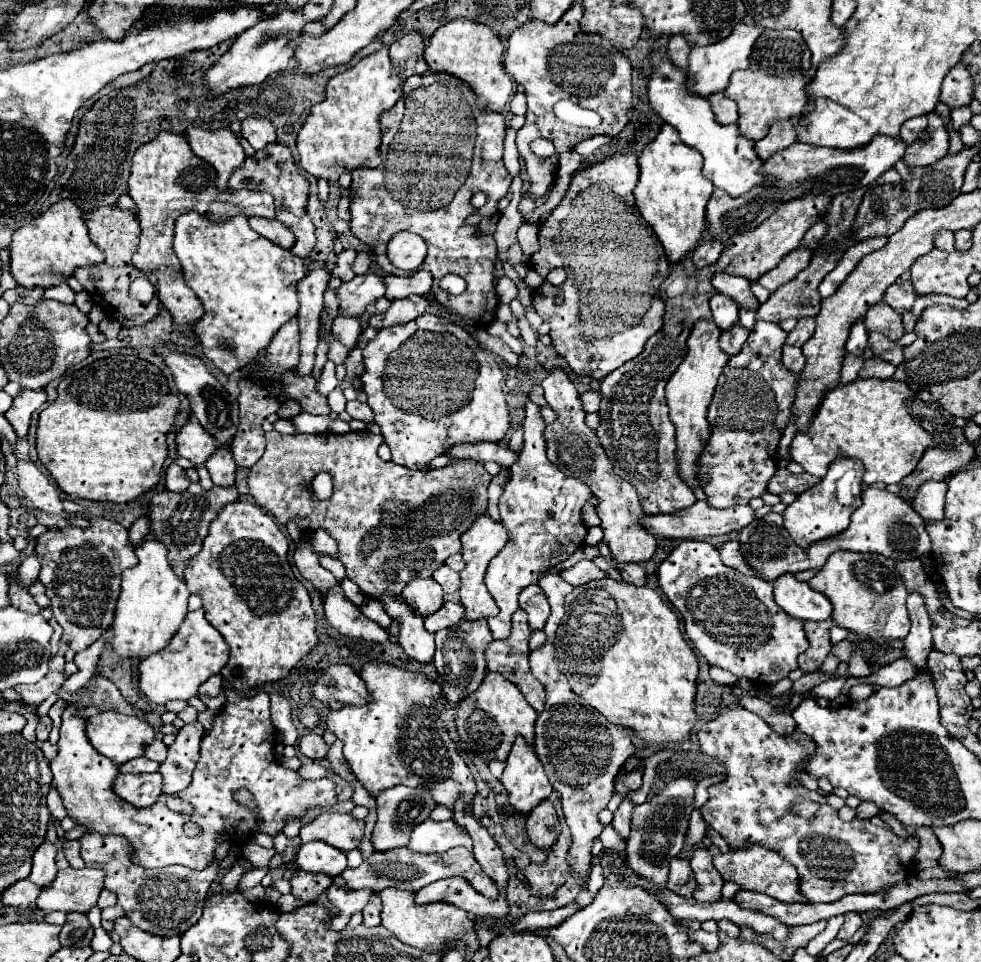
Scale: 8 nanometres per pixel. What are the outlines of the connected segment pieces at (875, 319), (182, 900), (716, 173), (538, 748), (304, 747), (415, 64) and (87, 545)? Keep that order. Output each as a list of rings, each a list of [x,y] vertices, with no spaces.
[[[879,301],[873,307],[869,307],[869,311],[863,317],[863,323],[871,323],[871,331],[881,331],[891,341],[901,339],[901,335],[905,333],[901,315],[893,311],[885,301]]]
[[[85,833],[81,839],[81,857],[87,867],[99,867],[105,871],[105,887],[117,895],[117,903],[125,909],[125,915],[131,919],[131,923],[147,933],[159,935],[159,937],[175,937],[183,935],[189,927],[193,927],[203,911],[205,905],[205,895],[213,881],[219,875],[219,861],[211,863],[211,867],[203,871],[193,871],[183,865],[169,865],[169,867],[159,867],[159,869],[145,869],[135,863],[131,863],[131,847],[123,837],[117,835],[95,835],[95,833]]]
[[[665,49],[653,53],[653,57],[651,57],[653,73],[649,77],[649,87],[647,87],[649,103],[661,115],[661,119],[665,123],[673,125],[679,131],[681,141],[685,145],[697,149],[703,155],[703,159],[705,159],[703,175],[715,187],[721,187],[723,191],[727,191],[733,197],[747,193],[749,189],[753,189],[759,183],[773,181],[771,177],[763,177],[757,173],[759,167],[763,165],[763,161],[757,157],[757,153],[753,149],[753,141],[741,137],[737,125],[719,127],[719,123],[715,123],[715,117],[711,115],[711,105],[707,103],[707,99],[697,97],[687,91],[687,73],[679,71],[677,67],[671,67],[671,63],[667,63],[667,59],[663,59],[663,51]]]
[[[559,573],[545,575],[539,579],[539,587],[543,589],[549,605],[551,605],[551,615],[545,625],[545,635],[549,641],[533,651],[529,655],[531,663],[531,673],[535,679],[545,687],[547,691],[547,703],[543,713],[537,717],[535,725],[535,753],[553,785],[553,789],[559,793],[561,803],[563,803],[563,815],[565,821],[571,829],[573,843],[569,847],[567,855],[567,865],[571,875],[575,875],[581,883],[587,883],[589,873],[591,873],[591,863],[593,863],[593,841],[601,835],[603,825],[597,819],[597,813],[607,807],[613,789],[615,789],[615,777],[619,775],[623,763],[635,753],[635,747],[631,743],[631,731],[623,727],[609,725],[607,721],[601,719],[599,713],[591,711],[579,695],[575,695],[567,683],[567,677],[557,669],[557,655],[553,647],[555,631],[559,627],[559,621],[565,613],[563,601],[565,595],[573,591],[573,585],[569,585]]]
[[[305,735],[299,741],[299,751],[307,757],[307,759],[323,759],[327,757],[327,743],[323,741],[323,737],[319,735]]]
[[[409,33],[395,41],[389,47],[391,63],[393,63],[393,73],[399,75],[401,79],[407,79],[411,75],[423,75],[427,71],[427,63],[423,59],[423,39],[419,33]]]
[[[91,517],[87,529],[71,525],[65,529],[47,529],[41,537],[35,539],[35,553],[45,553],[41,557],[39,581],[47,589],[53,617],[63,627],[59,653],[51,659],[51,671],[47,677],[35,685],[23,685],[17,689],[25,703],[37,707],[65,683],[67,675],[63,673],[63,653],[69,649],[69,643],[89,641],[91,645],[101,637],[103,631],[107,631],[107,627],[111,627],[121,573],[123,569],[133,567],[137,563],[137,557],[135,547],[129,541],[129,531],[109,517]]]

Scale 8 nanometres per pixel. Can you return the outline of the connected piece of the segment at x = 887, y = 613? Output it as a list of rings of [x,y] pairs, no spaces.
[[[835,551],[823,569],[809,581],[811,589],[823,593],[833,605],[835,625],[853,631],[859,639],[905,639],[909,615],[905,607],[907,589],[895,569],[895,561],[877,553]]]

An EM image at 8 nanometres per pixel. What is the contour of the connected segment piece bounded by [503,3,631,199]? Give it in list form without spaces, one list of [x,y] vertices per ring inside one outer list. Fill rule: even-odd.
[[[573,5],[567,15],[555,25],[539,23],[537,19],[531,19],[523,27],[515,29],[509,37],[509,45],[505,49],[505,71],[511,75],[511,79],[519,85],[523,85],[527,95],[527,115],[525,125],[517,131],[517,149],[521,159],[525,161],[525,169],[531,181],[529,195],[535,199],[543,199],[551,185],[555,183],[559,153],[573,151],[573,147],[589,137],[595,135],[607,135],[615,137],[621,133],[621,129],[629,121],[629,109],[631,109],[631,63],[629,59],[611,47],[607,39],[599,35],[587,35],[579,29],[579,21],[583,17],[583,7]],[[559,99],[571,99],[579,107],[593,109],[601,117],[601,125],[595,129],[579,129],[571,127],[563,121],[559,121],[553,113],[553,105]],[[533,139],[549,139],[555,145],[555,155],[547,159],[539,159],[531,153],[529,143]]]

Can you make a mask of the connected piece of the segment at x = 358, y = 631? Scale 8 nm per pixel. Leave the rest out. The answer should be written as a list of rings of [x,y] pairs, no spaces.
[[[335,585],[331,591],[327,591],[323,609],[325,609],[325,617],[327,617],[329,625],[345,637],[363,639],[363,641],[371,641],[371,643],[389,641],[387,631],[383,627],[379,627],[377,623],[373,623],[371,619],[367,619],[359,611],[357,605],[347,601],[343,595],[343,589],[339,585]]]

